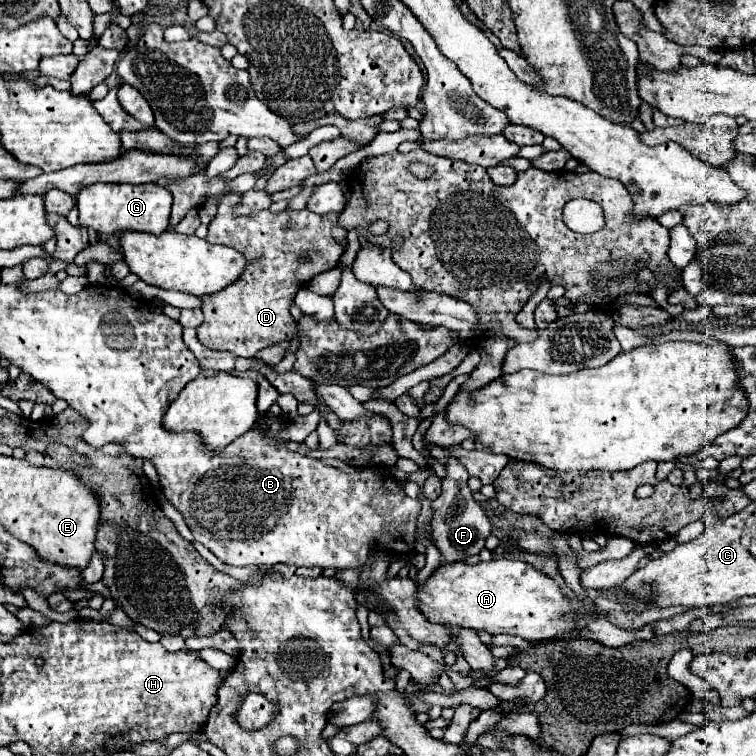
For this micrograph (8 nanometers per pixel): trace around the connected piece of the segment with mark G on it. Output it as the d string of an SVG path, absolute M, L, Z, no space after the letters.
M91 184L83 188L77 196L79 208L79 224L85 228L93 228L103 240L111 234L121 232L147 232L147 234L163 234L169 228L171 214L171 192L157 184Z

